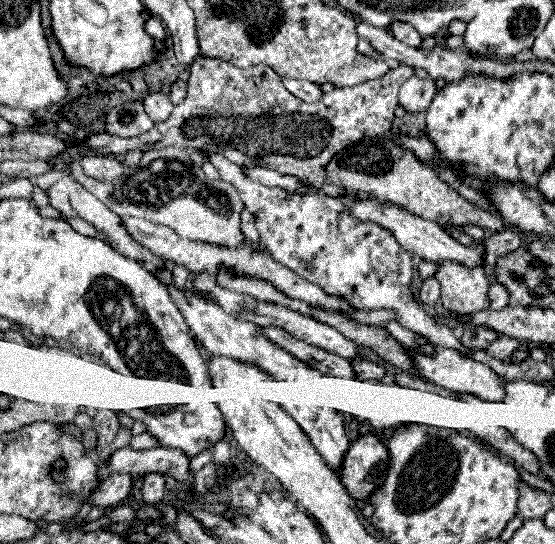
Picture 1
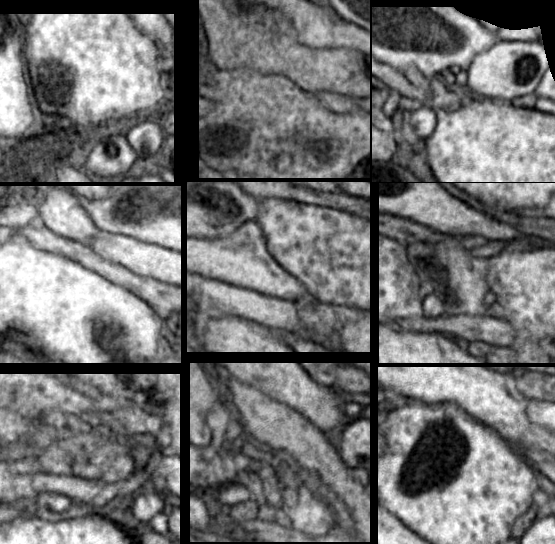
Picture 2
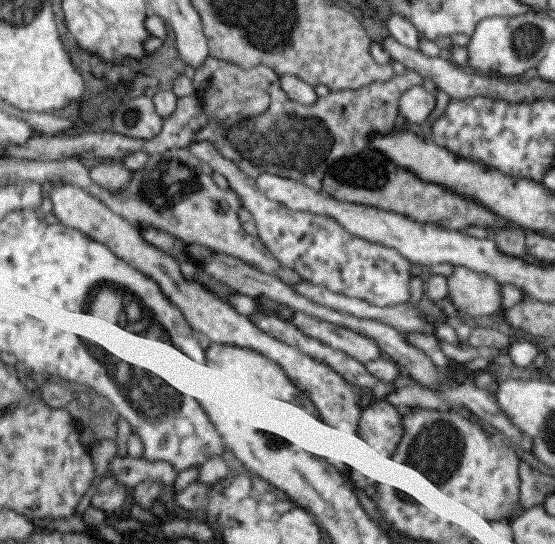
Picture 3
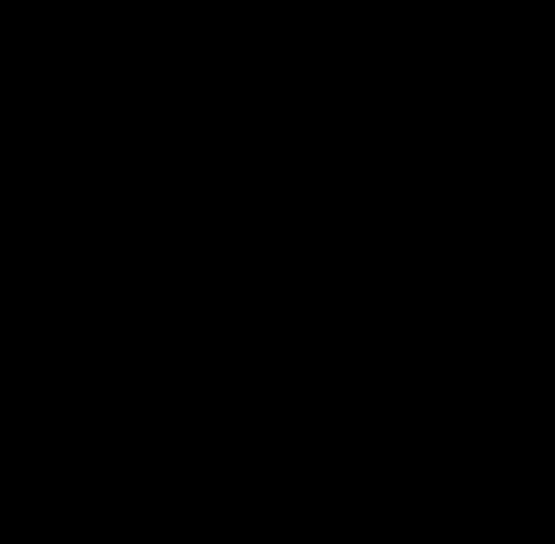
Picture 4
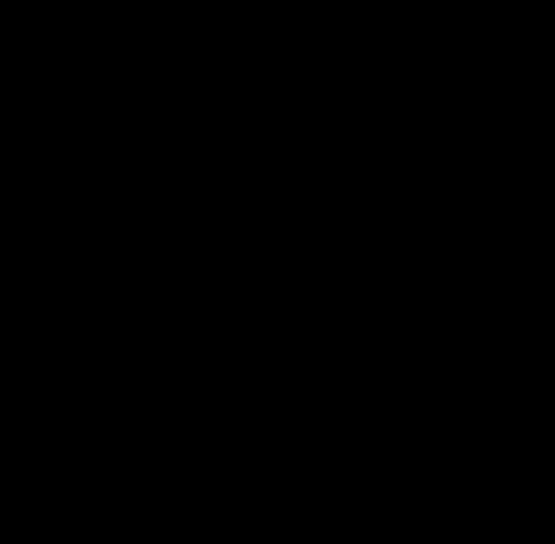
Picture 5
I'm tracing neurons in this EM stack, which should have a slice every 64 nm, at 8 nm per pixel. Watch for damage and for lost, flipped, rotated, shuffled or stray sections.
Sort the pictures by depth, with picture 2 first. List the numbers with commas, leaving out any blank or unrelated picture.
2, 1, 3

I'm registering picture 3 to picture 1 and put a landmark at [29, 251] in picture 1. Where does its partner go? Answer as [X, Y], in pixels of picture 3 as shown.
[32, 264]

